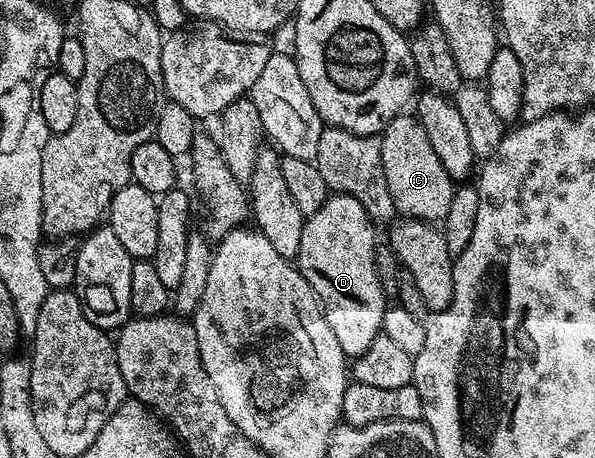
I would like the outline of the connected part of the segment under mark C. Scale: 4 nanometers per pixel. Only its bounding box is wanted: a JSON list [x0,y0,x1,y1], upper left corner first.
[380,115,455,225]

